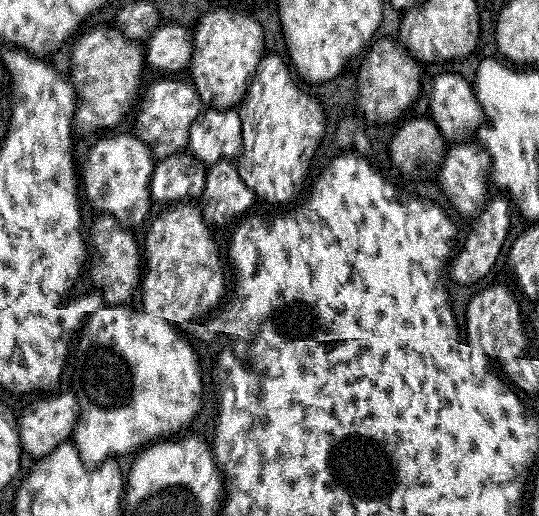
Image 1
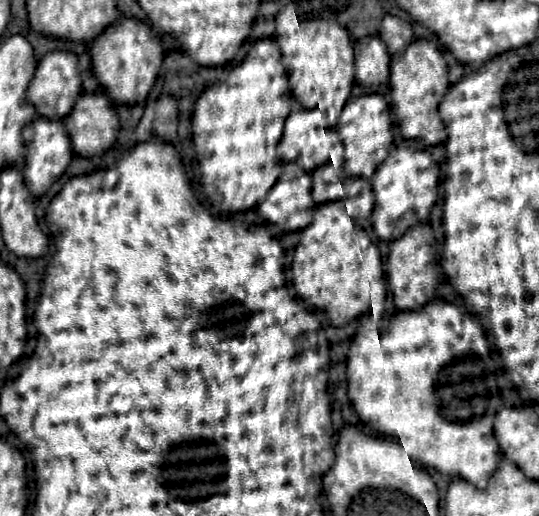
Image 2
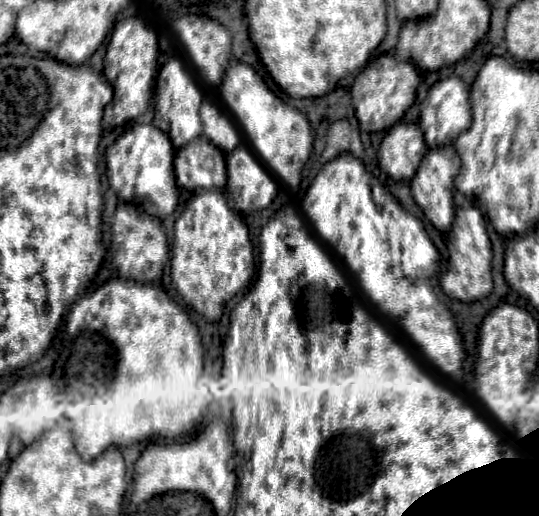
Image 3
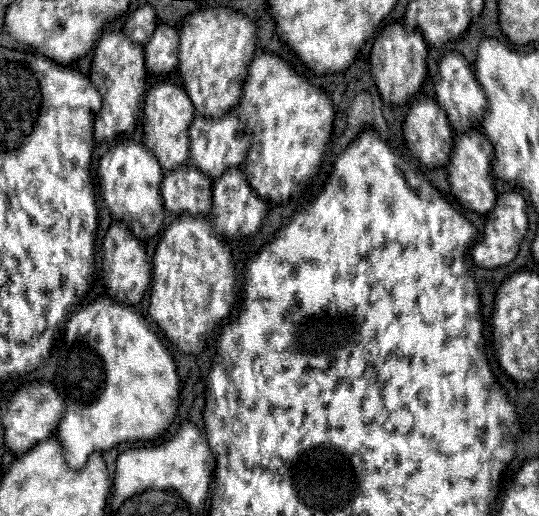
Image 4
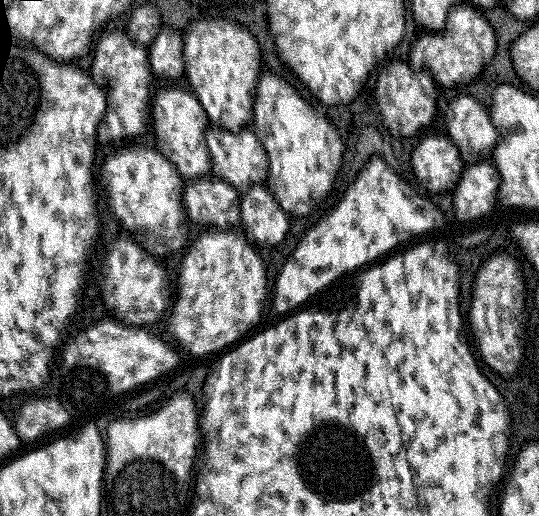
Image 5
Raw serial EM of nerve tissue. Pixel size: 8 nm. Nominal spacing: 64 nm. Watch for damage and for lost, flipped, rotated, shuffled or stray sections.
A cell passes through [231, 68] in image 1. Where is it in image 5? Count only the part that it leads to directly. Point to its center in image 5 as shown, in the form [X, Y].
[221, 59]

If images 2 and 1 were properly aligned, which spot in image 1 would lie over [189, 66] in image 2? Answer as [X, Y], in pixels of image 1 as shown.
[334, 85]

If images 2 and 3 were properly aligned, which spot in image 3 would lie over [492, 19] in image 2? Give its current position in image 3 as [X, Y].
[65, 18]

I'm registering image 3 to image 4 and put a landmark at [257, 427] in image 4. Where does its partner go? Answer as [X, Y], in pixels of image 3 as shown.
[280, 416]

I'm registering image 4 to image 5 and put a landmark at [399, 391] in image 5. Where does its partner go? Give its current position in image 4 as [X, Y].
[397, 412]

